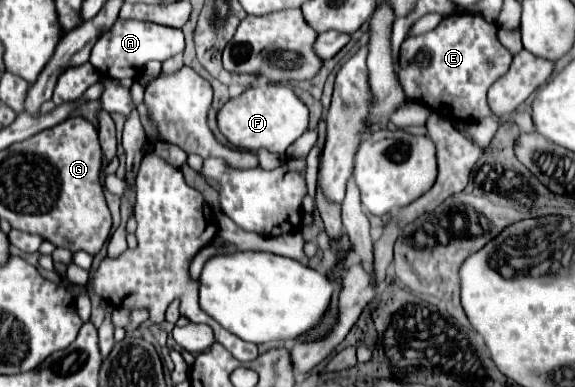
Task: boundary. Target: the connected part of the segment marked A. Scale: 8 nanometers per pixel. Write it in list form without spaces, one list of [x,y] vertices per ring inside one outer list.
[[[117,18],[115,26],[111,26],[109,32],[105,32],[97,44],[91,50],[91,64],[109,78],[137,78],[141,74],[141,68],[149,62],[149,60],[167,60],[179,52],[183,52],[185,48],[185,40],[183,40],[183,32],[175,30],[169,26],[159,26],[159,24],[151,24],[151,22],[141,22],[141,20],[123,20]]]

